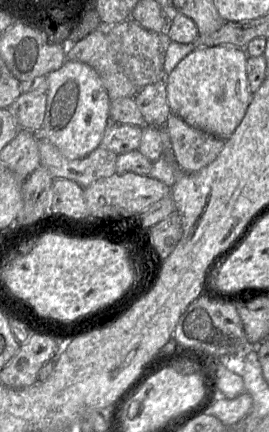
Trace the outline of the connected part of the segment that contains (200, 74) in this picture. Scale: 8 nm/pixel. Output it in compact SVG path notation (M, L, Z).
M237 46L196 47L165 77L171 113L187 124L227 140L241 123L252 95L247 79L249 56Z

